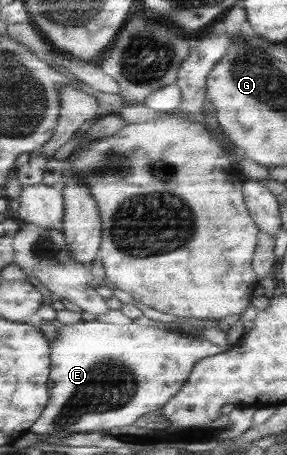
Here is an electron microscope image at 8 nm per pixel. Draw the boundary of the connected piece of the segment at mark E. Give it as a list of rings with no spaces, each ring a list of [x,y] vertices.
[[[80,320],[58,329],[55,342],[51,342],[55,386],[51,388],[51,400],[41,414],[41,420],[37,420],[37,424],[31,428],[35,435],[69,438],[74,434],[131,427],[148,412],[163,409],[185,387],[189,374],[196,368],[199,360],[223,352],[218,345],[198,335],[175,333],[167,326],[159,328],[159,324],[143,322],[145,321],[132,320],[130,323],[118,325]]]

